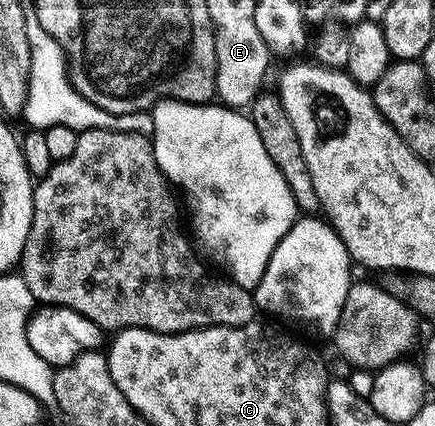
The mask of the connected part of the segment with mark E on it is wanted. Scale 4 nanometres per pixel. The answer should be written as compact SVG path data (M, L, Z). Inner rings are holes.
M254 17L248 23L224 23L215 29L212 64L216 67L214 92L217 100L228 109L245 110L263 88L262 80L270 69L270 61L272 62L271 51L264 39L260 39Z

